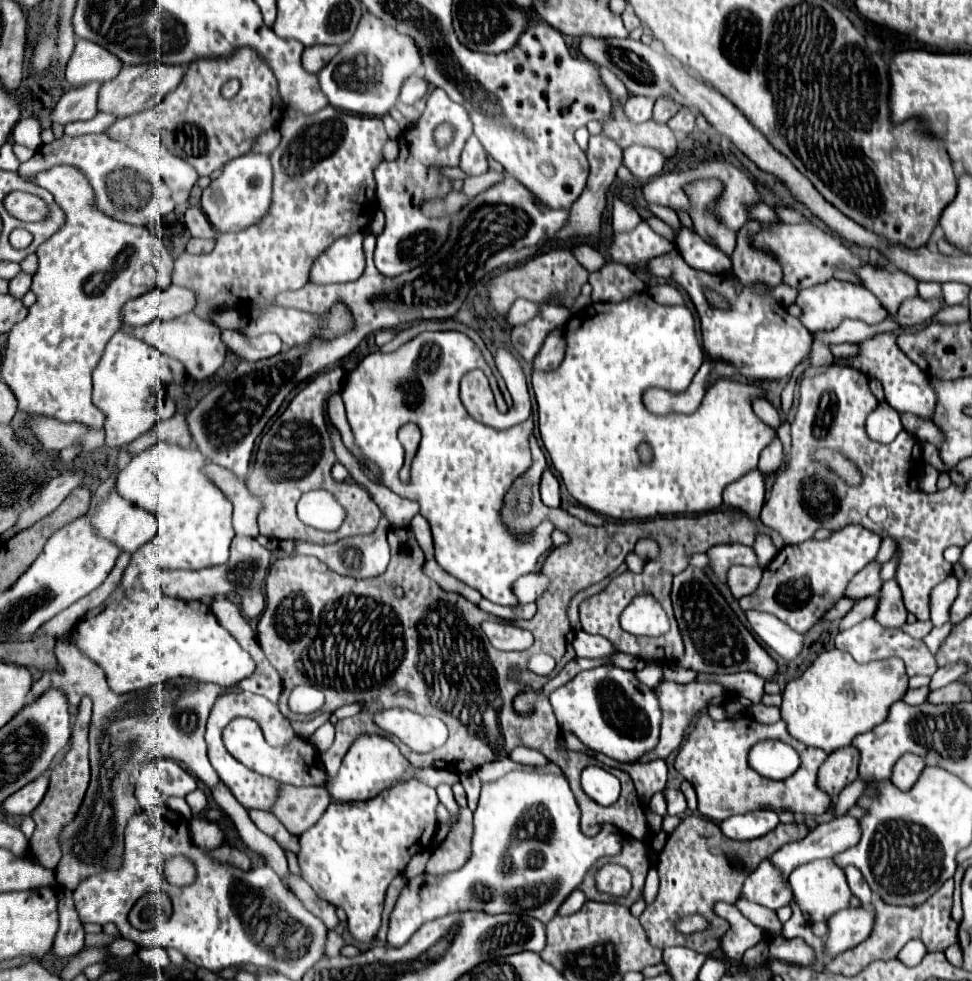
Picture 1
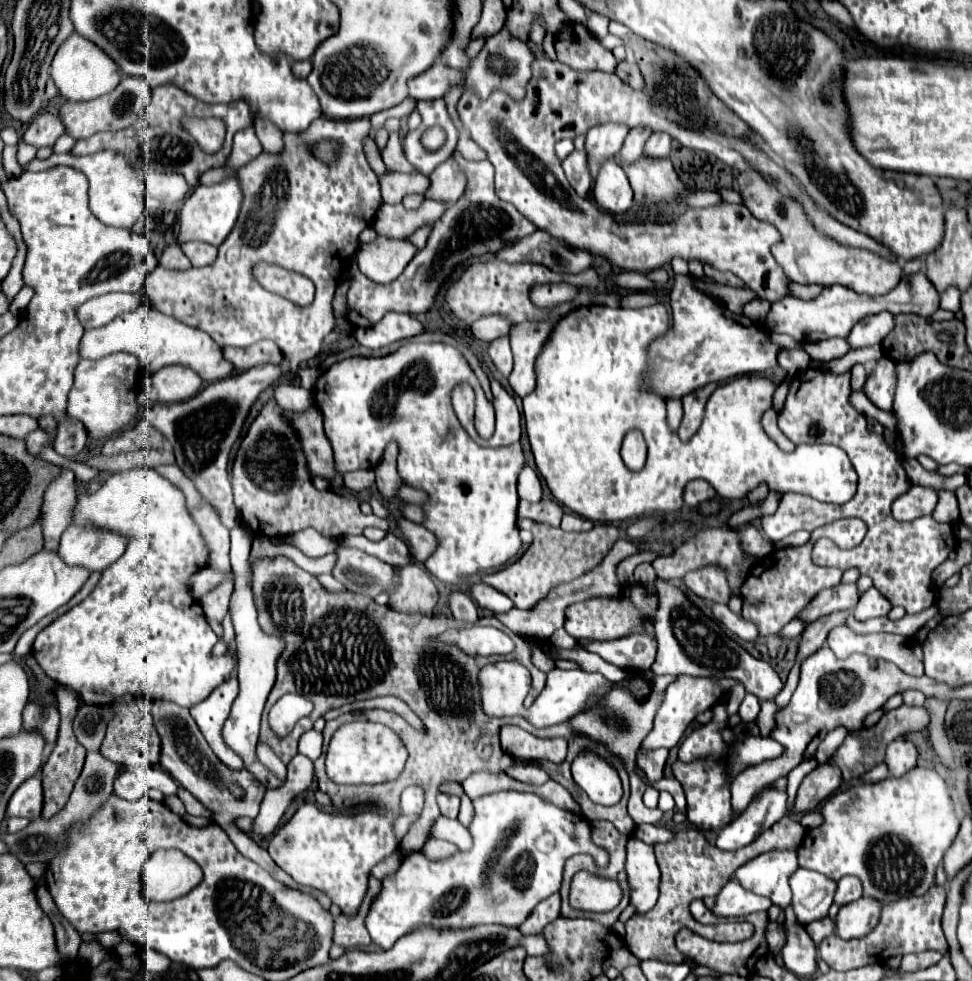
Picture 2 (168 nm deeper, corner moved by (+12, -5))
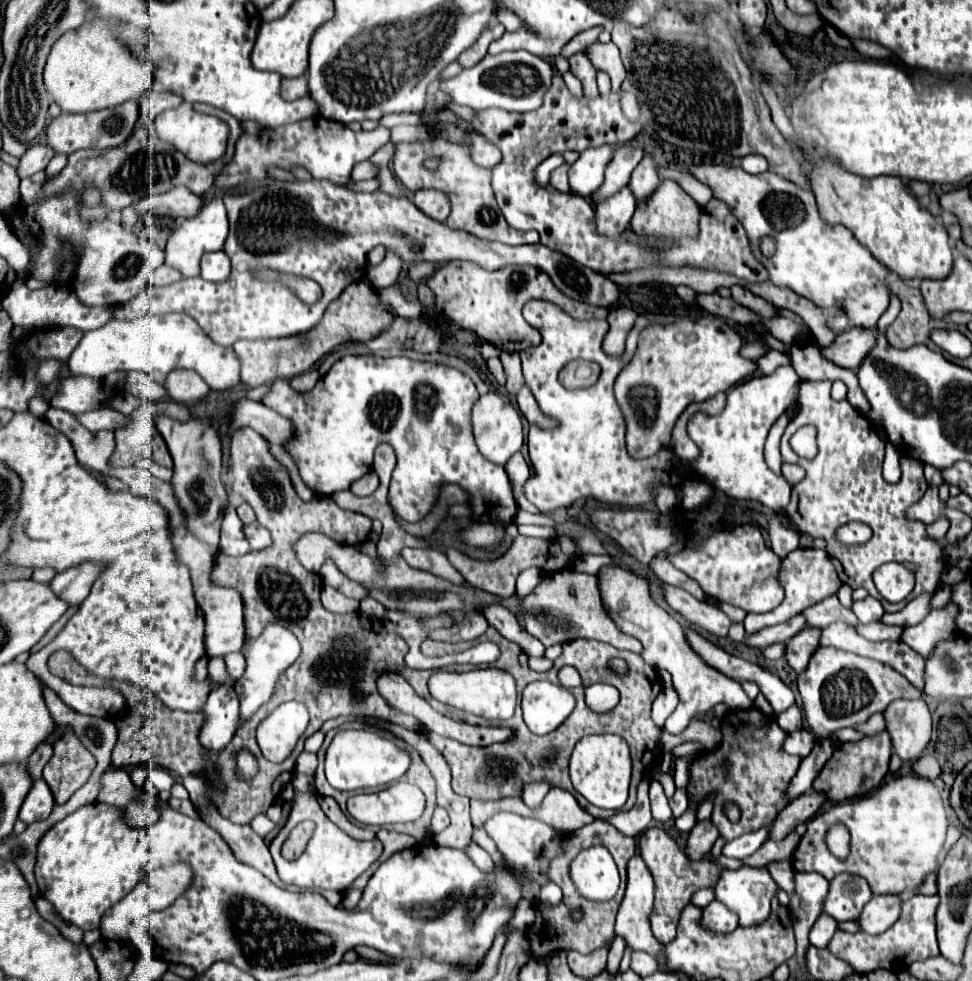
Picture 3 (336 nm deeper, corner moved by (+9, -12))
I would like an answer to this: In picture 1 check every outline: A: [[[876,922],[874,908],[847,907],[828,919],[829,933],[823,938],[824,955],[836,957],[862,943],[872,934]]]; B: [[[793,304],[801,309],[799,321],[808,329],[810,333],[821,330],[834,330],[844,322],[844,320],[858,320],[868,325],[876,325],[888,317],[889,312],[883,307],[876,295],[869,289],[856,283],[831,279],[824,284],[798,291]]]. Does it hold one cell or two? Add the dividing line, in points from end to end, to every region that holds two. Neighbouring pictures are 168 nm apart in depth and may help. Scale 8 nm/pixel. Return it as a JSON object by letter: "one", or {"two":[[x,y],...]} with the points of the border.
{"A":"one","B":"one"}

